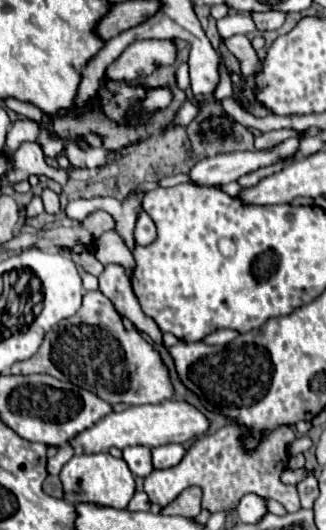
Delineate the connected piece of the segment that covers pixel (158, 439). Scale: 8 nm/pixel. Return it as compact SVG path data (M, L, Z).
M165 400L161 404L147 404L147 406L131 406L123 412L111 412L109 416L105 416L101 422L97 422L93 428L81 432L79 436L75 436L69 444L77 446L81 444L85 448L85 452L107 452L111 446L115 448L127 448L127 446L147 446L147 448L155 448L155 446L163 446L163 444L185 444L189 440L195 440L199 436L203 436L209 428L211 420L199 412L193 404L183 402L183 400Z

